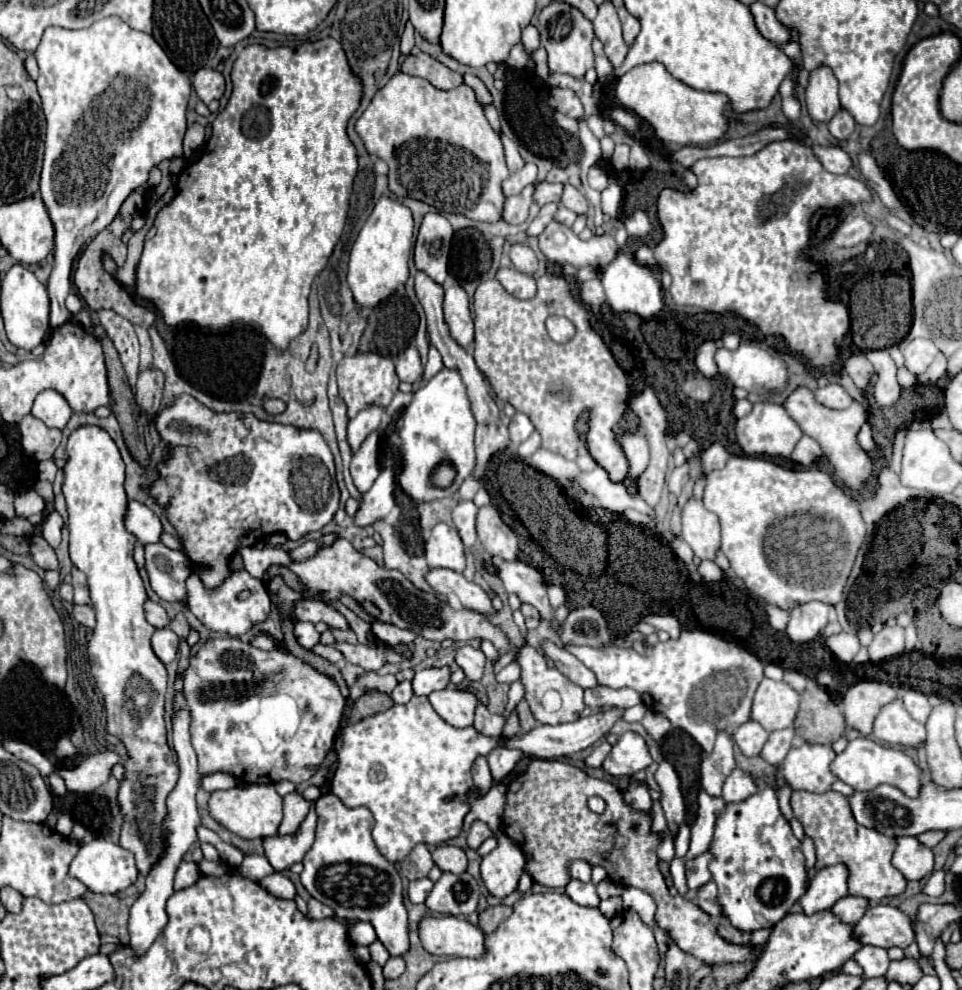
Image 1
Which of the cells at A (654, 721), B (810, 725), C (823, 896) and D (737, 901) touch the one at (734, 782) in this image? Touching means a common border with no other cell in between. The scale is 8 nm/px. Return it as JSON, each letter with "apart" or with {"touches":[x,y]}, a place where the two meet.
{"A":"apart","B":"apart","C":"apart","D":{"touches":[743,799]}}

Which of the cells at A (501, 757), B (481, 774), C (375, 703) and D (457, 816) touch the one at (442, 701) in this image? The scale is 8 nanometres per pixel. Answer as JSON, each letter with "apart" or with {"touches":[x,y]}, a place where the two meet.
{"A":"apart","B":"apart","C":"apart","D":{"touches":[442,718]}}

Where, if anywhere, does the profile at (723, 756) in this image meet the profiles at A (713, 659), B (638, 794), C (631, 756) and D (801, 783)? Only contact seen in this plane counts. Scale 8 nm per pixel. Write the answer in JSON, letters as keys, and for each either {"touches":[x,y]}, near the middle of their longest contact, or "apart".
{"A":{"touches":[714,739]},"B":"apart","C":"apart","D":"apart"}

